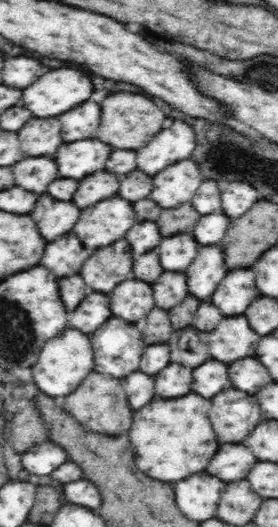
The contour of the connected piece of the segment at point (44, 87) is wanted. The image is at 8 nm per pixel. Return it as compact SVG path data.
M55 69L23 89L23 105L35 117L53 117L89 99L91 79L75 69Z

